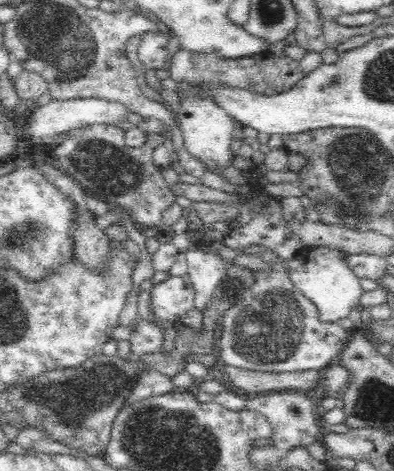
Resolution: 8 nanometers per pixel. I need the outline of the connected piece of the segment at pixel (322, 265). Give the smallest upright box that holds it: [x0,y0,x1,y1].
[288,246,364,322]

